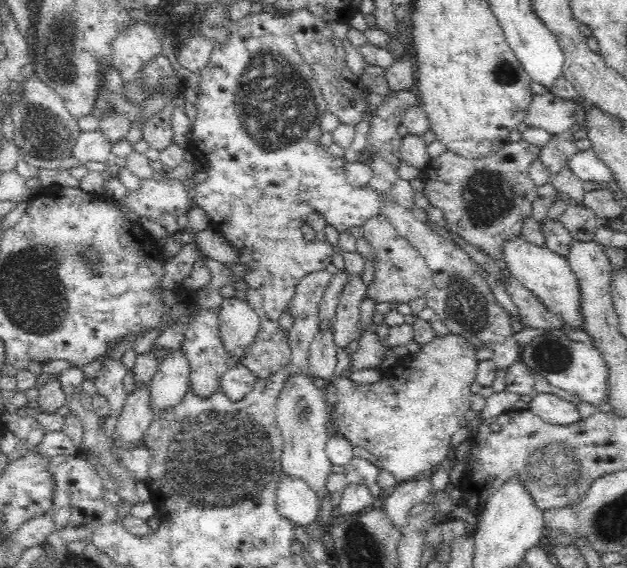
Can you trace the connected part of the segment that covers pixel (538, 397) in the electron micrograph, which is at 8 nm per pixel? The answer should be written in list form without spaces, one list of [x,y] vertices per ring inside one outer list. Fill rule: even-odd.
[[[551,393],[532,394],[532,399],[525,407],[536,413],[543,421],[556,427],[566,427],[580,420],[580,414],[574,403]]]

